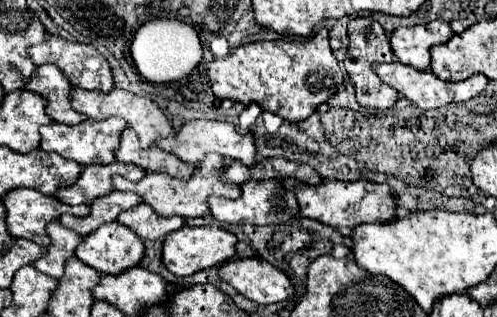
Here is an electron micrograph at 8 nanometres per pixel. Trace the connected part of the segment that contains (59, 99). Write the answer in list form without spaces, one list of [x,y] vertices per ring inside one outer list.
[[[39,65],[23,89],[39,93],[41,97],[47,99],[45,111],[53,121],[75,125],[87,119],[83,113],[71,109],[71,101],[69,101],[71,83],[67,81],[67,77],[63,77],[59,67],[55,65]]]

